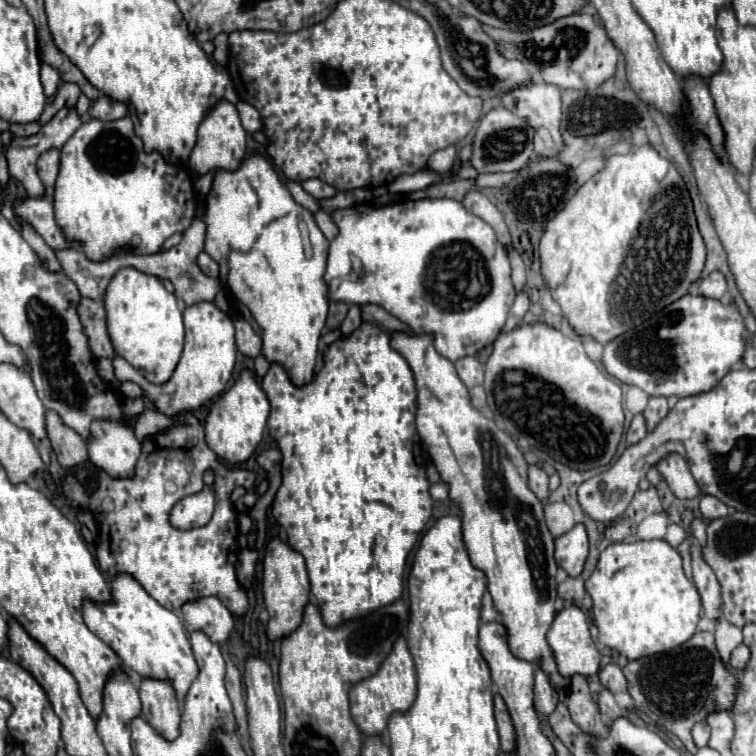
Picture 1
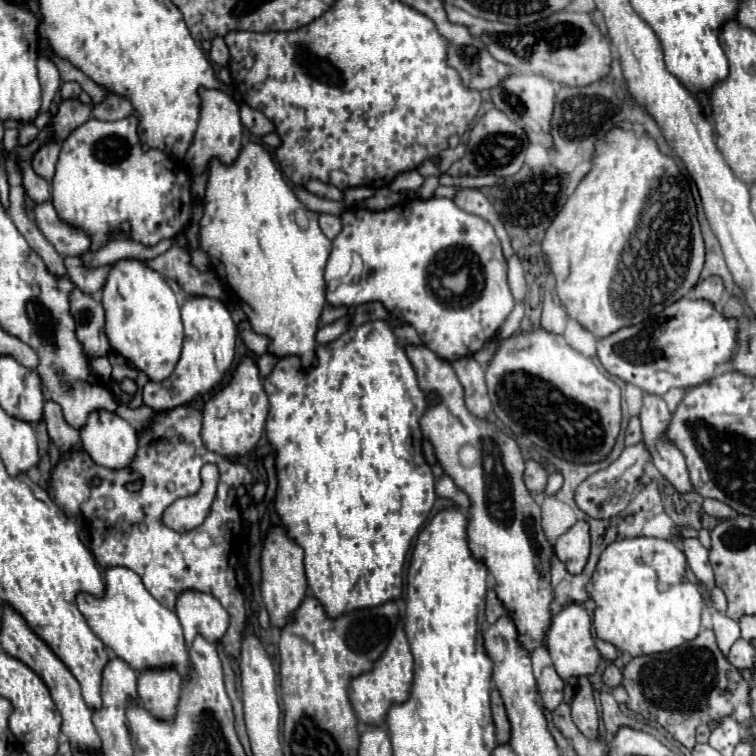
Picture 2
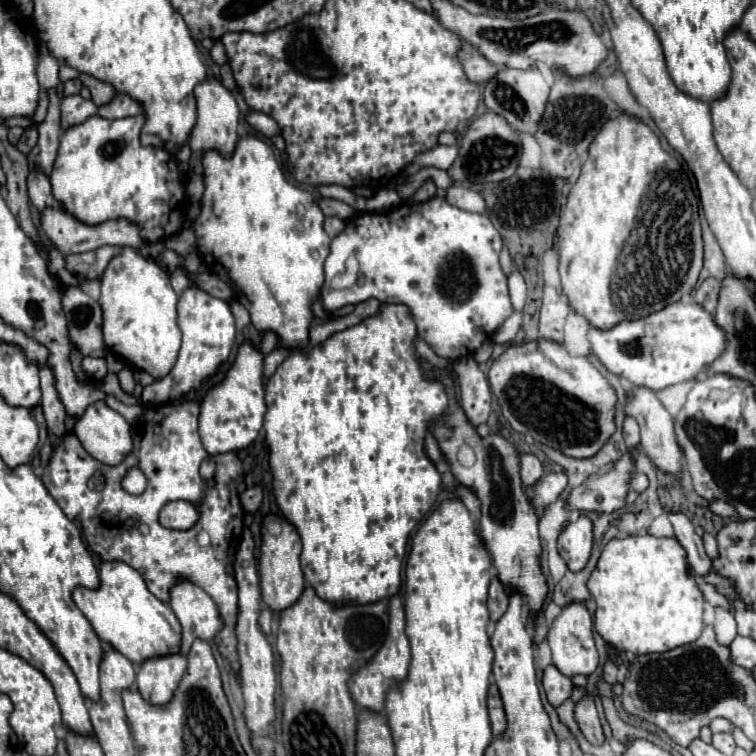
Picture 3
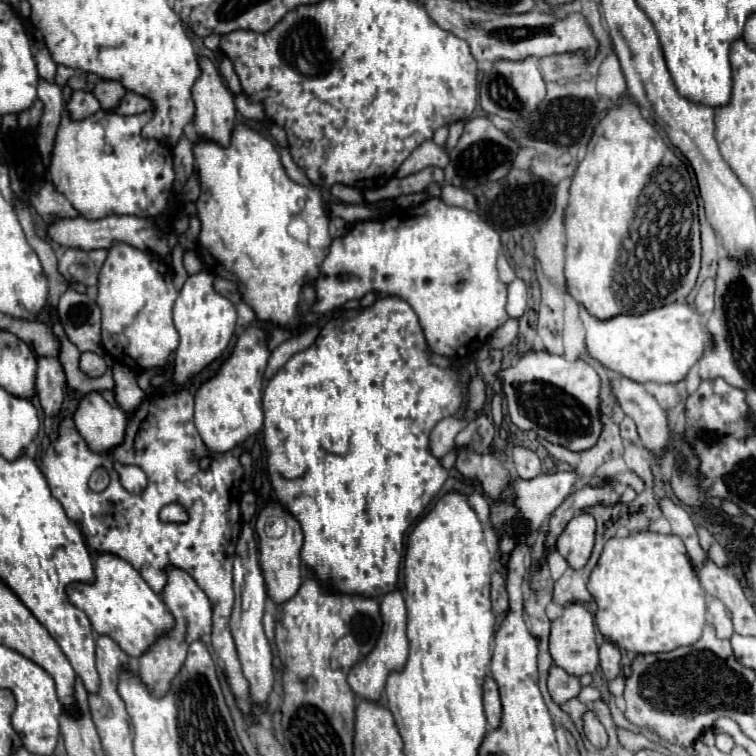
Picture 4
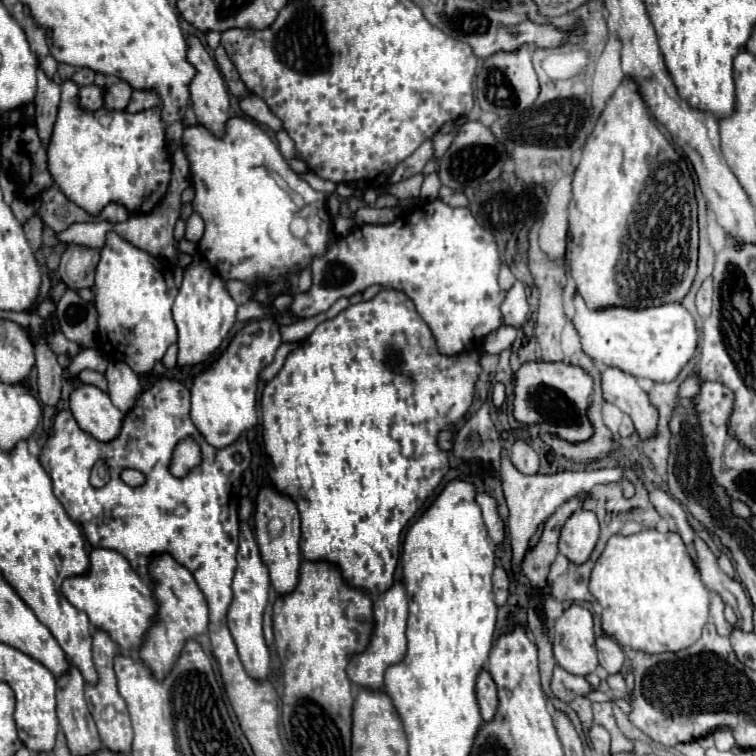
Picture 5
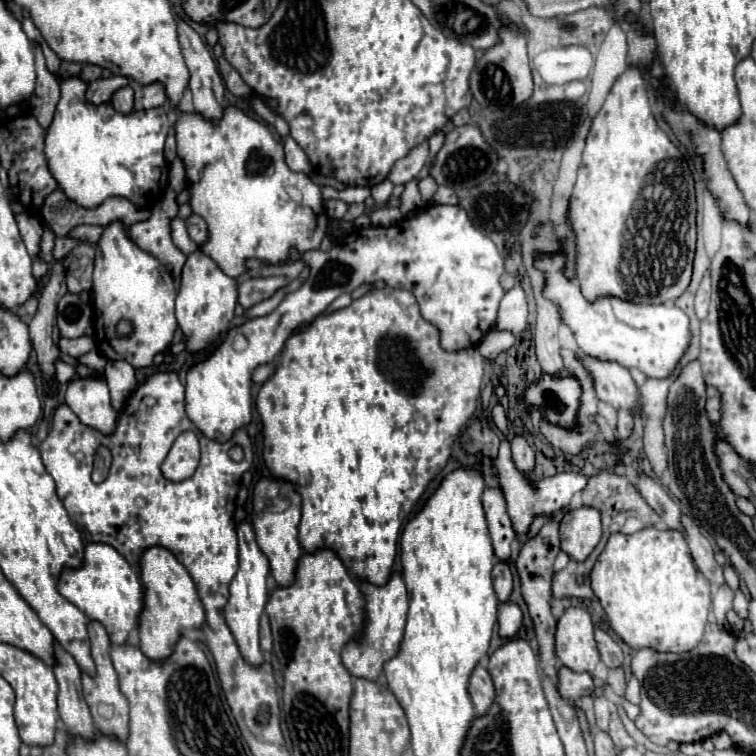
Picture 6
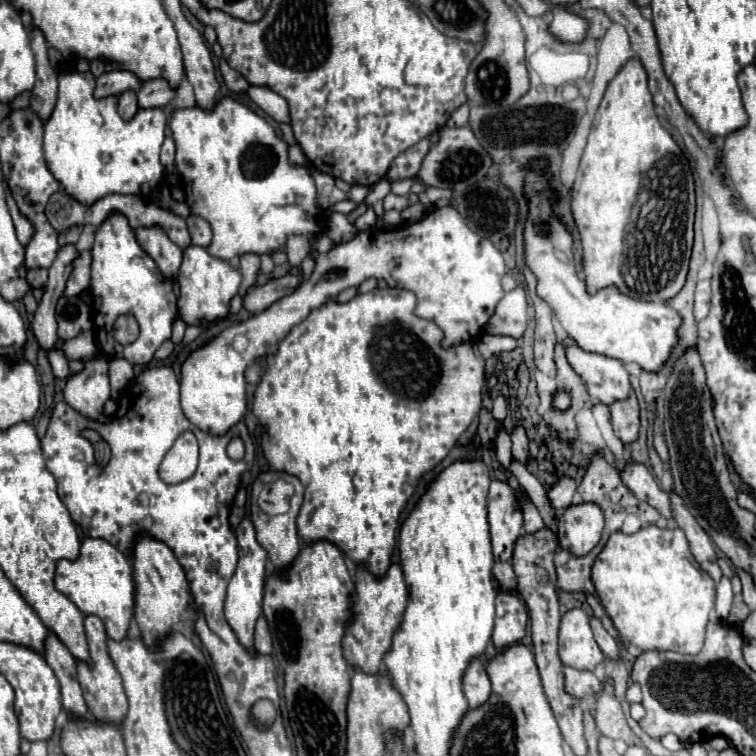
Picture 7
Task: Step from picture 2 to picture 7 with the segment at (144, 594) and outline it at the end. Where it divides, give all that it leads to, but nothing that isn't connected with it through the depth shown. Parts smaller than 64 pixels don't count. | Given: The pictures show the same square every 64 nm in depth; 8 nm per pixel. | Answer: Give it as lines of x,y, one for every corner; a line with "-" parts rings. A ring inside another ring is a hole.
84,538
76,560
58,560
54,586
66,594
84,614
96,614
112,640
124,640
134,614
134,578
124,554
102,538

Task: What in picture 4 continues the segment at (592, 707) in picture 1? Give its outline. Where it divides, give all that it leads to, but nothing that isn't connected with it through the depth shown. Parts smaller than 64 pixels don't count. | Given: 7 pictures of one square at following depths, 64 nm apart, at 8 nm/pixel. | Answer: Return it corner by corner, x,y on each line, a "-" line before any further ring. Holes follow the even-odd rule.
586,712
584,714
584,734
592,742
594,748
598,748
598,750
606,748
608,734
606,734
604,726
600,724
600,720
594,716
594,712

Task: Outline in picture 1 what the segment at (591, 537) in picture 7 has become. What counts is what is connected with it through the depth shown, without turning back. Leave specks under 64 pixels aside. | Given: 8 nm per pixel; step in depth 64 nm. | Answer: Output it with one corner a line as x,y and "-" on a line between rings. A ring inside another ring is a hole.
576,524
570,532
556,538
556,562
568,576
578,576
588,556
588,536
584,524

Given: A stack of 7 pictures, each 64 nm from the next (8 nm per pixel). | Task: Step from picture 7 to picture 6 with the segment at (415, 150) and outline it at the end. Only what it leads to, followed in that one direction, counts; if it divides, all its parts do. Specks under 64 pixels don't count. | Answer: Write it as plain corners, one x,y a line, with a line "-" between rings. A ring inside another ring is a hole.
422,142
418,146
414,146
404,158
396,160
388,178
392,184
406,184
412,178
418,176
420,168
426,164
428,160
428,142

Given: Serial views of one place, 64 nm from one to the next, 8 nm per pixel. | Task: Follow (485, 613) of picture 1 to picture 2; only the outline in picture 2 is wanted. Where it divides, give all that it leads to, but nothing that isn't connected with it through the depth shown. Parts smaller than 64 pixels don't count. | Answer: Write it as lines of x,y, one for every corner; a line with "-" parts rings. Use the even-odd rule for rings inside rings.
488,590
488,598
486,598
486,620
488,624
494,624
496,618
500,618
504,614
504,606
498,600
498,596
494,594
494,590

